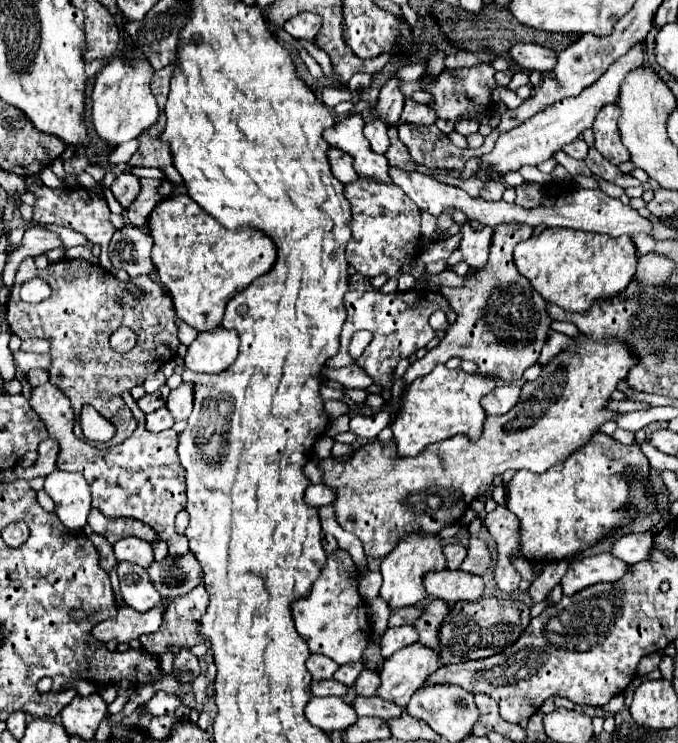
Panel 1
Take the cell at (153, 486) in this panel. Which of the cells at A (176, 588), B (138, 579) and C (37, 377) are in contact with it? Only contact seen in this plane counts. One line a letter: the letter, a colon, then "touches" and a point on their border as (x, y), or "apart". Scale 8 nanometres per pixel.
A: touches (177, 557)
B: apart
C: touches (42, 384)

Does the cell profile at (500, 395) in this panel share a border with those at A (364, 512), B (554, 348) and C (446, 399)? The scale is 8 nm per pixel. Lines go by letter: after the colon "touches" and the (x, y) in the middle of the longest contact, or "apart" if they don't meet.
A: touches (509, 409)
B: apart
C: touches (481, 401)

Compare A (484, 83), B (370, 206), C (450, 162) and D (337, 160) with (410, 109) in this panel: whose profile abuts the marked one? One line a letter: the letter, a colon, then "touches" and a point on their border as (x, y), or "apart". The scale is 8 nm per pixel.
A: touches (434, 111)
B: apart
C: touches (418, 124)
D: apart

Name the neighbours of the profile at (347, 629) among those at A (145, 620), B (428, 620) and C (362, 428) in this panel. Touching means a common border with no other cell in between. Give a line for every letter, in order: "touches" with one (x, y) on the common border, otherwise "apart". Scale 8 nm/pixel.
A: apart
B: apart
C: apart

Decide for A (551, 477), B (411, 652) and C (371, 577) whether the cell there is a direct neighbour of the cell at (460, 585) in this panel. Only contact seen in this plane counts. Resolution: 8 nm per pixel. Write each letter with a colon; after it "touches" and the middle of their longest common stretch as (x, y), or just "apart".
A: apart
B: apart
C: apart

